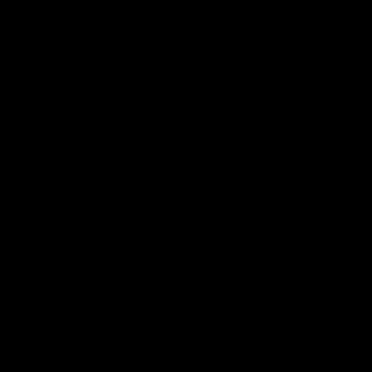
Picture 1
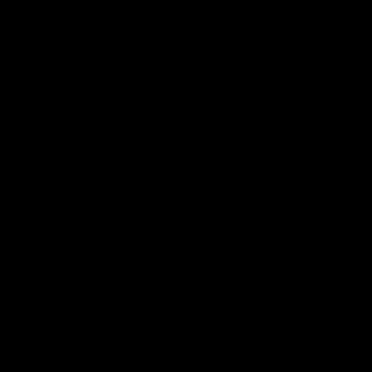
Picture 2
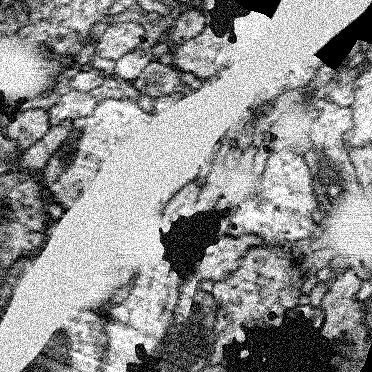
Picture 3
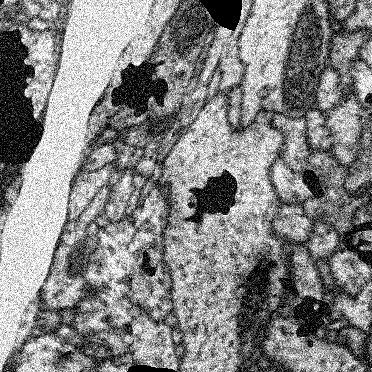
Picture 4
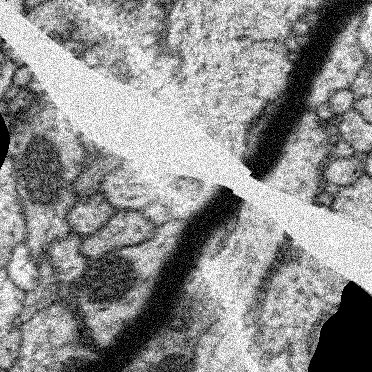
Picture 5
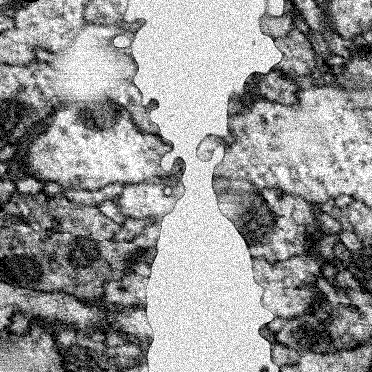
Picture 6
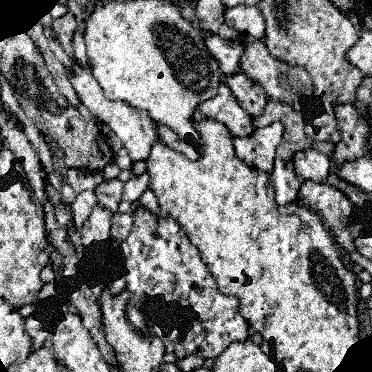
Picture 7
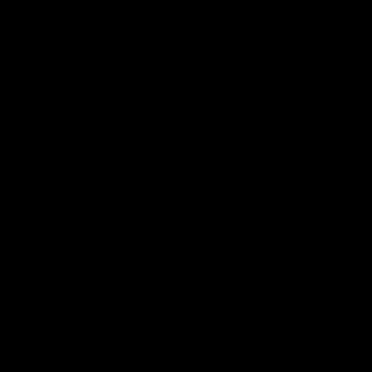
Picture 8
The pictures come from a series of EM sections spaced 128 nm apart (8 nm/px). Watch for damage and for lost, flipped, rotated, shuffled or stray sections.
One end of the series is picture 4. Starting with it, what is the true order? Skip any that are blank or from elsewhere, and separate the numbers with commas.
4, 7, 5, 6, 3

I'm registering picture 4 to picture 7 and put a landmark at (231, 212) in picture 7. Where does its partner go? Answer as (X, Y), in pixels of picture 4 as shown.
(222, 220)

